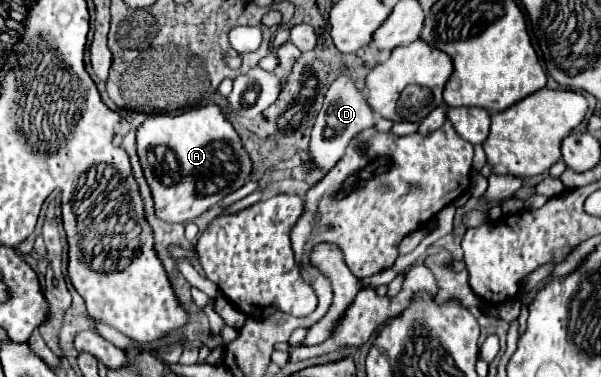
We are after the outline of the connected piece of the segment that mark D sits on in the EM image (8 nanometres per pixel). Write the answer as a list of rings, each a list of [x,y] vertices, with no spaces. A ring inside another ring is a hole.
[[[346,75],[338,77],[326,93],[322,111],[316,117],[316,125],[312,129],[312,139],[310,139],[310,165],[330,171],[332,165],[336,165],[336,161],[344,155],[350,139],[354,135],[358,135],[360,131],[372,127],[376,123],[374,113],[366,101],[366,97],[362,95],[362,91],[354,85],[354,81]]]

